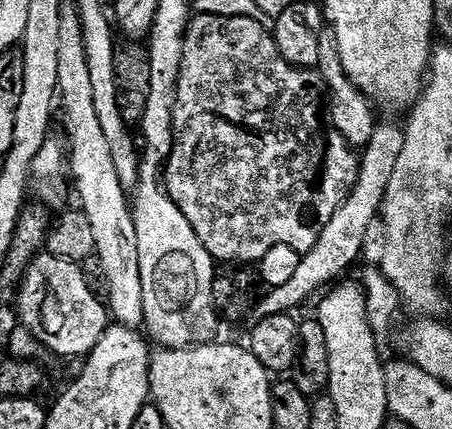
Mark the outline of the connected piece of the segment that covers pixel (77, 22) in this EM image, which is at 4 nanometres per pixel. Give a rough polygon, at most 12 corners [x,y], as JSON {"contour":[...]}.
{"contour":[[82,21],[60,23],[60,101],[119,324],[145,318],[130,199],[96,111]]}

